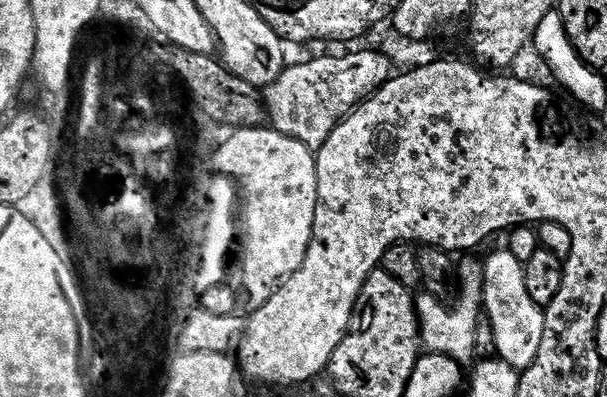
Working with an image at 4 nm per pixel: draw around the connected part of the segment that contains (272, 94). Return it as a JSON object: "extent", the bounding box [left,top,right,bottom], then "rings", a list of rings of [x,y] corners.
{"extent":[262,52,393,150],"rings":[[[347,52],[344,56],[319,56],[304,64],[284,67],[283,73],[262,93],[267,119],[275,131],[318,150],[335,127],[364,104],[393,75],[391,60],[379,52]]]}

